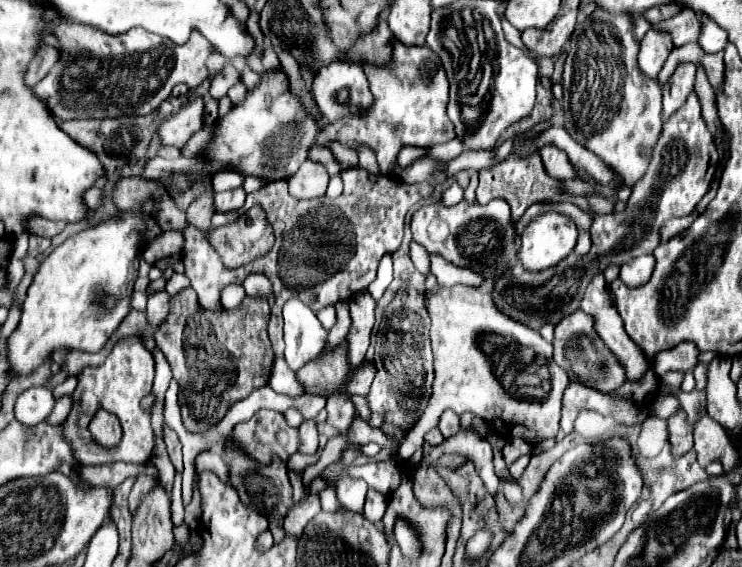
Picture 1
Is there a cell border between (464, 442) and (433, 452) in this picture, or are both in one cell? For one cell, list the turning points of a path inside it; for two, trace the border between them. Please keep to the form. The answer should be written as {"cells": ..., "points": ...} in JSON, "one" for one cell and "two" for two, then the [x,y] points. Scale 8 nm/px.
{"cells":"one","points":[[448,446]]}

